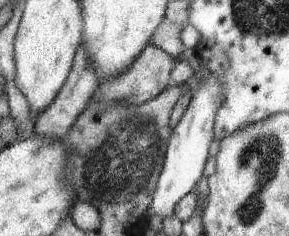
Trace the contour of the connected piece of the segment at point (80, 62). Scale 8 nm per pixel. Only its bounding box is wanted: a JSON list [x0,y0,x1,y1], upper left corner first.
[33,46,99,141]

